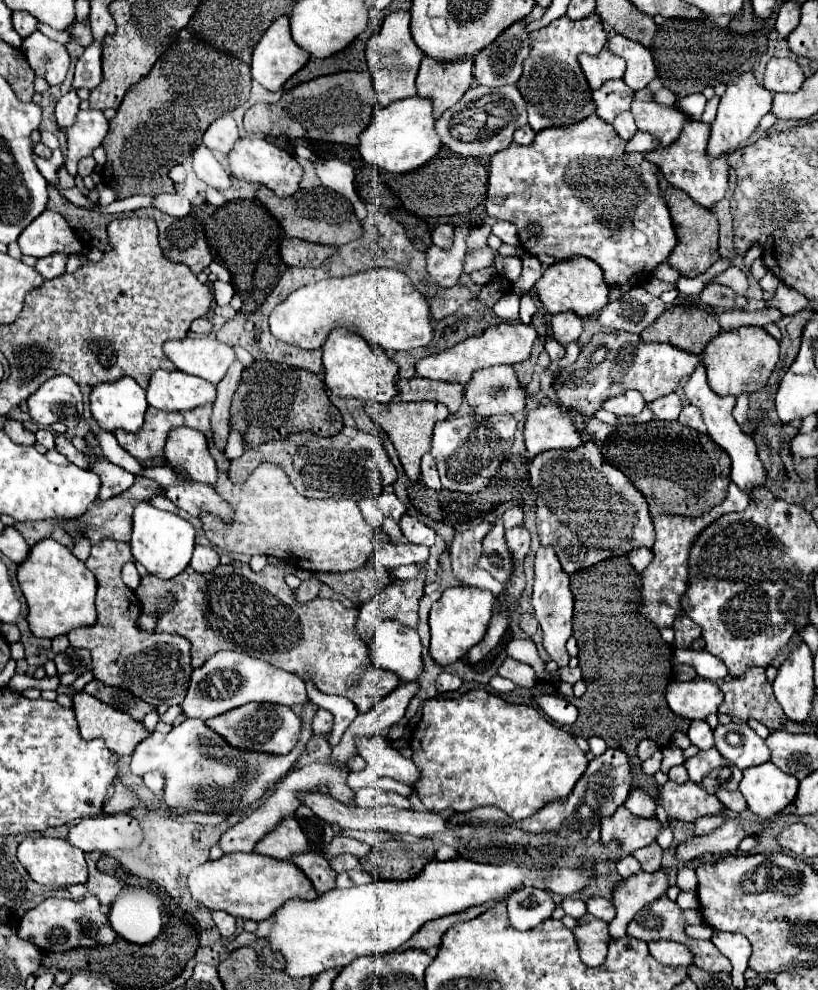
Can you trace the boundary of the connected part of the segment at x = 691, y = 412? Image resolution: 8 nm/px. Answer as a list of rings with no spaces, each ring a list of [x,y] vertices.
[[[685,405],[681,415],[679,415],[679,423],[681,425],[687,425],[695,431],[701,431],[701,433],[707,433],[705,429],[705,423],[703,423],[703,417],[701,417],[701,411],[695,407],[695,405]]]

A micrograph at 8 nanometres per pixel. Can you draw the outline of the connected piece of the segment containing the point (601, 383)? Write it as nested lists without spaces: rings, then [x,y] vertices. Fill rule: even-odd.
[[[623,330],[616,332],[599,332],[595,334],[591,341],[581,349],[579,357],[573,365],[565,367],[557,377],[563,379],[563,383],[553,385],[553,389],[557,391],[557,397],[561,401],[561,407],[571,409],[571,419],[573,425],[579,433],[585,431],[585,423],[589,417],[595,417],[595,413],[601,409],[601,403],[623,395],[629,389],[635,389],[643,395],[645,403],[651,403],[659,397],[665,397],[669,393],[673,393],[679,385],[681,379],[689,377],[695,367],[699,365],[701,357],[693,355],[689,351],[677,349],[675,345],[669,343],[645,343],[643,339],[639,339],[637,334],[631,334]],[[605,347],[607,349],[607,357],[603,363],[599,365],[591,365],[591,355],[595,349]],[[577,369],[587,371],[585,377],[581,379],[571,379],[569,375],[575,373]]]

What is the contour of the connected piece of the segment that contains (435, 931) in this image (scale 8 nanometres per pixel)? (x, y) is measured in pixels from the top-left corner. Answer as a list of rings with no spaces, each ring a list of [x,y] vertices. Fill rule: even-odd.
[[[491,903],[477,905],[477,907],[469,907],[469,909],[461,911],[461,913],[451,913],[451,915],[437,917],[437,919],[433,919],[433,921],[427,921],[427,923],[407,941],[407,945],[405,945],[405,947],[401,945],[401,949],[397,949],[397,951],[405,951],[405,949],[409,949],[409,947],[417,947],[417,949],[439,947],[443,933],[445,933],[451,925],[455,925],[455,923],[459,923],[459,921],[469,921],[469,919],[479,917],[489,905],[491,905]]]

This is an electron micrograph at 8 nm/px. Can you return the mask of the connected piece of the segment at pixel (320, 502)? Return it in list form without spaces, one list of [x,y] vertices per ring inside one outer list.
[[[269,463],[259,465],[255,469],[255,473],[243,485],[235,485],[229,481],[229,477],[225,473],[219,473],[215,491],[225,501],[231,501],[231,505],[235,509],[235,521],[231,525],[225,525],[209,515],[203,515],[201,521],[203,521],[203,529],[205,529],[205,535],[209,537],[209,541],[223,551],[243,553],[243,555],[251,555],[251,557],[253,555],[273,555],[273,557],[281,557],[283,561],[287,561],[287,565],[297,567],[297,569],[335,571],[335,573],[359,569],[371,557],[371,555],[367,555],[367,547],[369,547],[369,543],[373,543],[373,531],[367,525],[365,517],[361,515],[361,511],[353,499],[339,499],[339,501],[335,501],[335,499],[305,499],[293,489],[291,481],[285,477],[285,473],[281,473],[281,469],[277,469],[277,465],[269,465]]]

